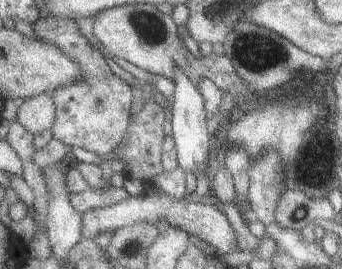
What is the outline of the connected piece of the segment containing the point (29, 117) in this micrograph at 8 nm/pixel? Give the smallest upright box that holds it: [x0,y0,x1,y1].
[17,93,58,136]

